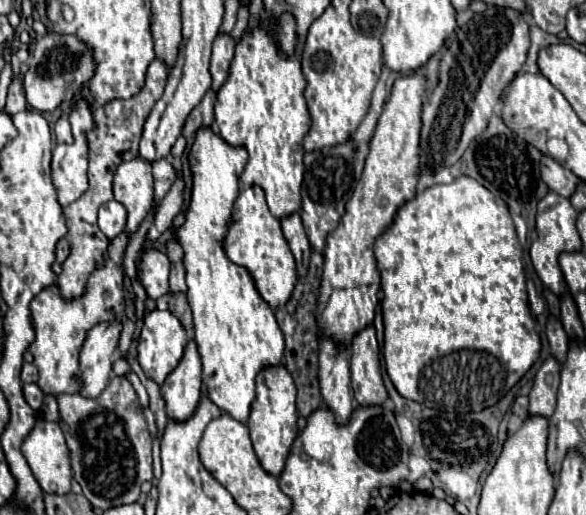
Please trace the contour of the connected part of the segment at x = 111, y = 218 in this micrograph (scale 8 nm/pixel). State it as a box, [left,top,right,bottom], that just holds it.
[99,200,127,240]

